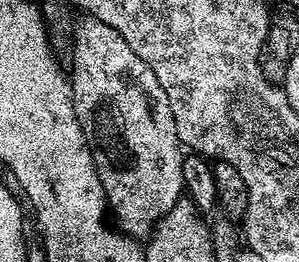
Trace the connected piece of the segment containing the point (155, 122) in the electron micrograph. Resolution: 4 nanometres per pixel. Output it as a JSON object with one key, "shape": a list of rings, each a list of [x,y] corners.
{"shape":[[[84,17],[77,22],[76,44],[73,47],[73,53],[70,82],[72,84],[72,96],[74,97],[74,113],[78,117],[78,125],[82,125],[82,133],[86,137],[89,147],[92,148],[92,163],[96,166],[98,181],[102,181],[107,210],[110,212],[115,226],[123,234],[137,241],[143,240],[152,234],[156,222],[166,213],[170,213],[170,209],[174,209],[174,205],[185,194],[182,175],[185,152],[182,150],[182,144],[174,125],[174,113],[170,113],[170,101],[166,101],[166,89],[162,89],[162,85],[158,85],[158,77],[154,77],[154,69],[150,69],[150,65],[146,65],[146,61],[142,61],[142,57],[138,57],[138,53],[134,53],[134,49],[130,49],[130,45],[126,45],[126,41],[118,33],[118,29],[110,29],[110,25],[106,25],[97,19]]]}

